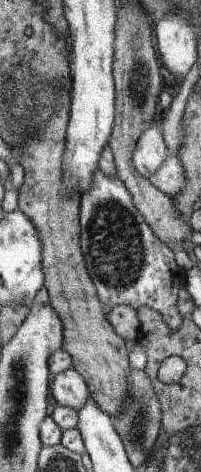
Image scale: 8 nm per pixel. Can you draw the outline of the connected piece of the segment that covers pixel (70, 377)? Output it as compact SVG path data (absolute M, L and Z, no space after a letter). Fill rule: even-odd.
M72 367L56 374L55 380L52 381L52 395L58 405L78 411L91 397L91 391L83 375Z

